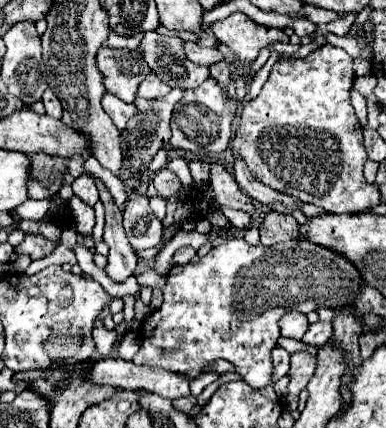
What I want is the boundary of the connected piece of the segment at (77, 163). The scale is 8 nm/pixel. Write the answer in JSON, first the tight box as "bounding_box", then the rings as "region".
{"bounding_box":[67,155,87,177],"region":[[[81,155],[69,157],[69,163],[67,163],[67,169],[69,169],[69,173],[71,173],[73,177],[79,177],[79,175],[87,173],[87,171],[83,169],[83,163],[85,163],[85,157],[81,157]]]}

